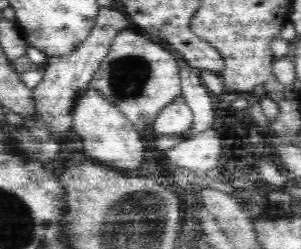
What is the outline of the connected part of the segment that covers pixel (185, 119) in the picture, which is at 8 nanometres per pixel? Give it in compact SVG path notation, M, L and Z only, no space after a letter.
M178 96L158 114L151 131L160 136L182 134L192 128L192 120L194 120L194 113L182 97Z

